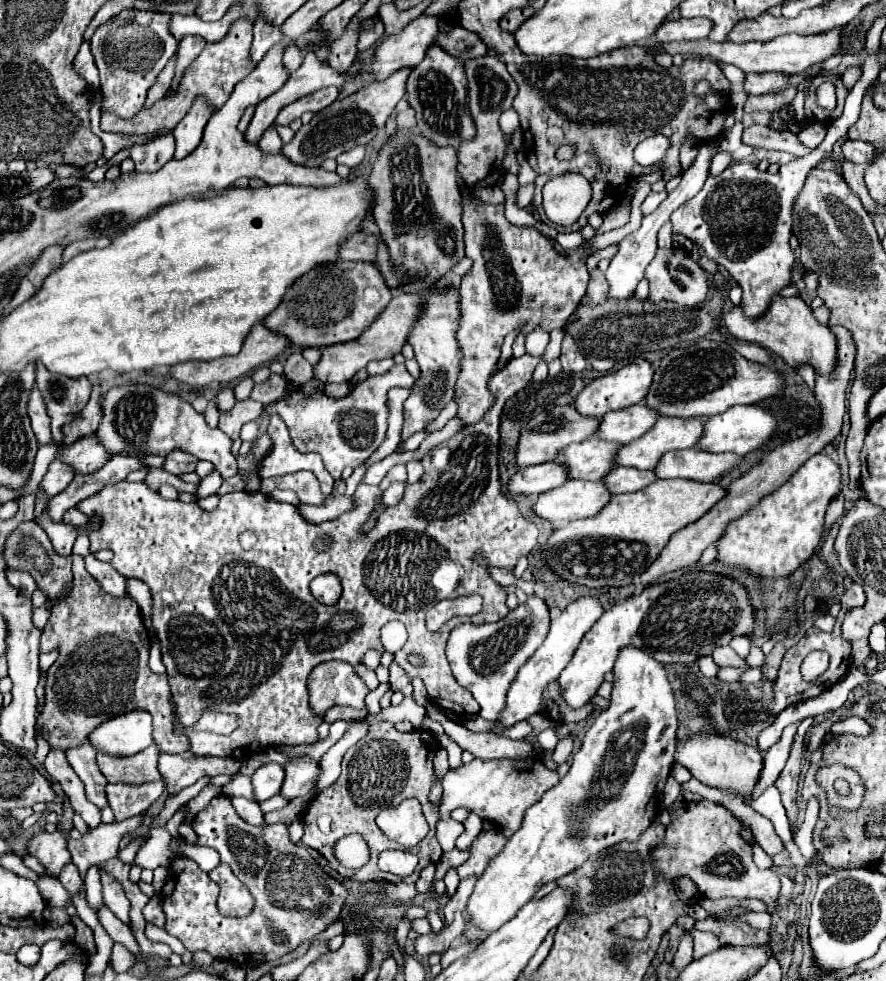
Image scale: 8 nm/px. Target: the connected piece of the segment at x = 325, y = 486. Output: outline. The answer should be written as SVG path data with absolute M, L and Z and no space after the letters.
M272 414L268 436L272 438L272 452L260 462L260 468L258 468L260 478L282 476L298 470L314 470L316 478L320 480L324 496L332 492L334 478L324 468L322 458L318 454L300 454L298 450L294 450L288 430L284 428L284 420L278 418L278 414Z

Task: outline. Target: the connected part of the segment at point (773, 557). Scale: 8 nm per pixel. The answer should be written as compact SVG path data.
M814 454L798 468L788 484L764 496L754 508L728 522L718 540L718 560L726 566L738 566L750 576L786 578L804 560L808 560L822 540L824 514L834 496L840 492L840 468L826 454Z

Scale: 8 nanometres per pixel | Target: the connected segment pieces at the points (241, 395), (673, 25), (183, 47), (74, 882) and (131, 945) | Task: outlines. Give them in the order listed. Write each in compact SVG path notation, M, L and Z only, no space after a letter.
M246 376L246 378L242 378L242 380L234 386L234 394L236 394L238 400L246 400L246 398L250 396L252 388L254 388L254 380L252 380L250 376Z
M678 18L678 20L664 20L654 36L660 42L676 42L676 40L700 40L706 38L712 28L708 18Z
M190 34L182 36L182 40L178 44L178 52L176 52L176 72L174 72L170 90L178 90L184 70L198 58L198 54L202 52L204 46L206 46L206 40L200 36L190 36Z
M68 864L68 866L62 870L62 874L60 874L60 882L62 882L62 886L68 890L68 894L70 894L68 902L72 903L72 897L76 894L76 890L80 888L80 884L82 884L82 878L80 878L80 874L78 874L78 868L76 868L74 864Z
M102 906L102 908L98 910L98 916L100 916L102 926L104 926L104 928L108 930L108 934L112 936L112 940L124 944L124 946L138 958L140 948L138 948L138 942L136 942L132 930L130 930L124 922L120 922L118 918L114 918L114 914L110 914L110 910L106 910L106 906Z

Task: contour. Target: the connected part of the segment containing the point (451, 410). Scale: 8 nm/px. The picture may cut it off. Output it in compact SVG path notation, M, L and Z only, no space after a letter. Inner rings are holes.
M456 396L444 406L444 410L440 412L440 416L436 418L436 422L434 424L430 424L428 426L428 430L440 430L440 428L444 428L444 424L450 420L450 418L454 418L456 416L456 412L458 412L458 402L456 402Z

